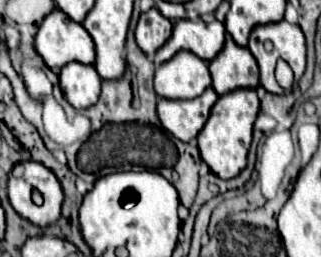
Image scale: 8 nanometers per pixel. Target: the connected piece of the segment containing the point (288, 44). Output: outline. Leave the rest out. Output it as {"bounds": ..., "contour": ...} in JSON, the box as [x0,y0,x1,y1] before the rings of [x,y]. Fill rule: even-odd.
{"bounds":[249,19,305,93],"contour":[[[285,19],[283,21],[277,21],[277,23],[267,23],[267,25],[257,25],[253,31],[251,31],[251,37],[249,37],[249,51],[253,53],[253,57],[257,59],[259,63],[259,71],[261,71],[261,79],[259,83],[269,91],[269,93],[285,93],[277,81],[275,81],[275,63],[277,59],[285,59],[293,73],[295,73],[295,81],[299,81],[299,77],[303,75],[305,71],[305,37],[303,37],[303,31],[299,25],[291,25],[287,23]]]}

